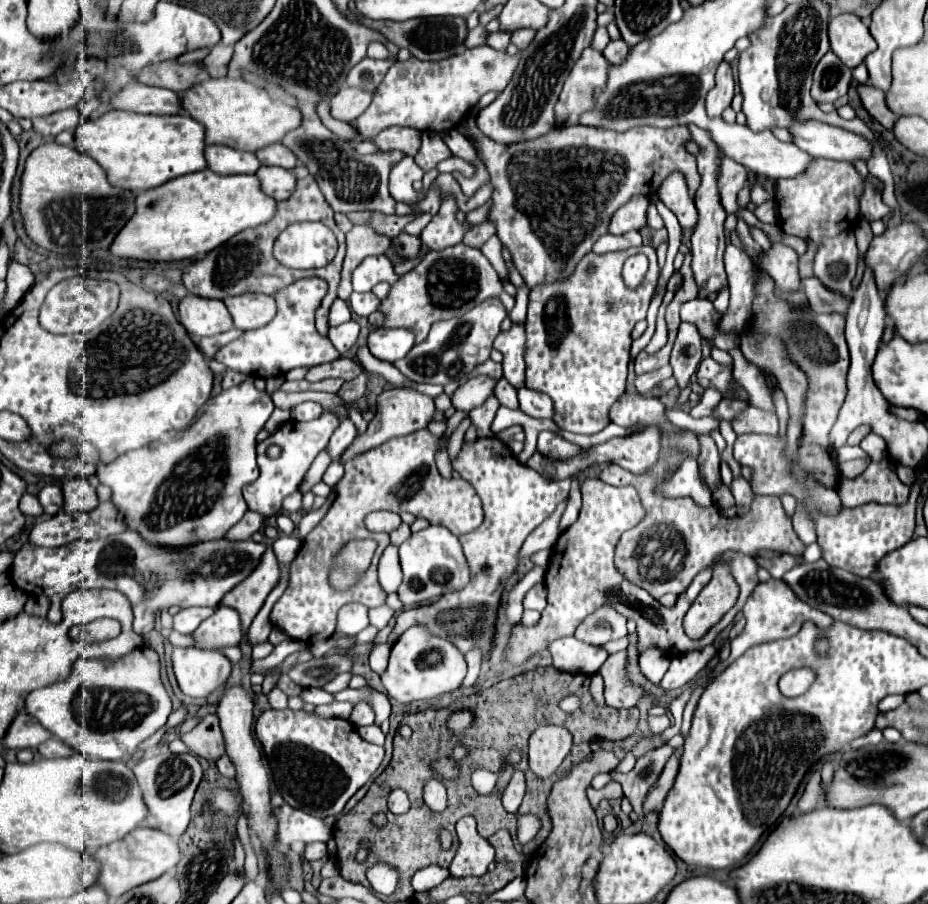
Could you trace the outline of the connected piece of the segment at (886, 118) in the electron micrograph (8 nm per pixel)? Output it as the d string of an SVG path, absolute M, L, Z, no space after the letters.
M858 85L858 95L860 101L864 105L864 109L886 129L892 129L898 115L894 115L884 101L884 93L878 87L870 87L870 85Z

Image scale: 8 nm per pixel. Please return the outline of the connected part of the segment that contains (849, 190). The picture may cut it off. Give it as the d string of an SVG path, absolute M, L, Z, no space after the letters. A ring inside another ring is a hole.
M816 159L816 163L812 163L812 167L804 171L804 175L776 181L774 199L778 205L780 227L790 235L824 233L824 237L832 237L840 233L840 221L842 221L842 231L848 231L860 219L862 193L864 193L864 179L852 163Z

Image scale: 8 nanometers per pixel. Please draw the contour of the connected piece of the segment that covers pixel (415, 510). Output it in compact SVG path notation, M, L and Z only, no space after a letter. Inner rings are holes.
M422 429L422 431L416 431L416 433L404 435L404 437L390 439L386 443L382 443L380 447L374 447L374 449L370 449L370 451L354 457L352 461L348 461L344 465L346 475L344 475L344 479L340 483L336 483L336 499L334 499L332 507L326 511L326 515L322 517L322 521L308 533L304 545L300 547L296 559L290 565L288 587L282 593L282 597L274 603L272 613L270 613L272 625L276 625L278 629L282 629L290 639L302 641L302 643L310 645L310 643L314 643L318 639L332 637L332 633L336 629L336 615L338 615L338 609L342 605L358 601L358 603L366 605L368 609L372 609L372 607L380 607L380 605L386 603L386 593L382 591L382 587L378 583L378 575L376 575L378 559L380 559L380 555L382 555L382 551L386 547L380 545L380 537L376 537L376 533L370 533L364 527L364 517L368 513L372 513L372 511L394 511L394 513L408 511L412 515L428 519L432 525L444 525L444 527L448 527L454 535L470 533L470 531L474 531L482 523L482 517L484 517L482 503L480 503L480 497L478 497L474 488L464 479L459 479L457 480L457 484L453 484L452 480L446 480L438 473L436 463L434 463L434 453L438 449L438 439L440 437L432 435L428 429ZM352 539L374 539L378 543L378 547L374 551L370 567L360 575L360 579L356 581L356 585L352 585L346 591L338 591L338 589L334 589L330 585L330 569L334 565L334 557Z

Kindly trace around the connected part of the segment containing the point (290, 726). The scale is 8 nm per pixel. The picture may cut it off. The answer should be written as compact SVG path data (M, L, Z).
M265 710L256 719L254 733L256 733L256 739L262 743L264 755L272 769L276 789L284 797L284 801L296 809L302 809L304 813L320 817L320 819L328 817L328 815L340 815L346 801L370 779L370 775L378 769L378 765L382 763L382 757L384 757L384 747L364 741L350 721L322 719L322 717L316 717L314 713L306 713L306 711Z

